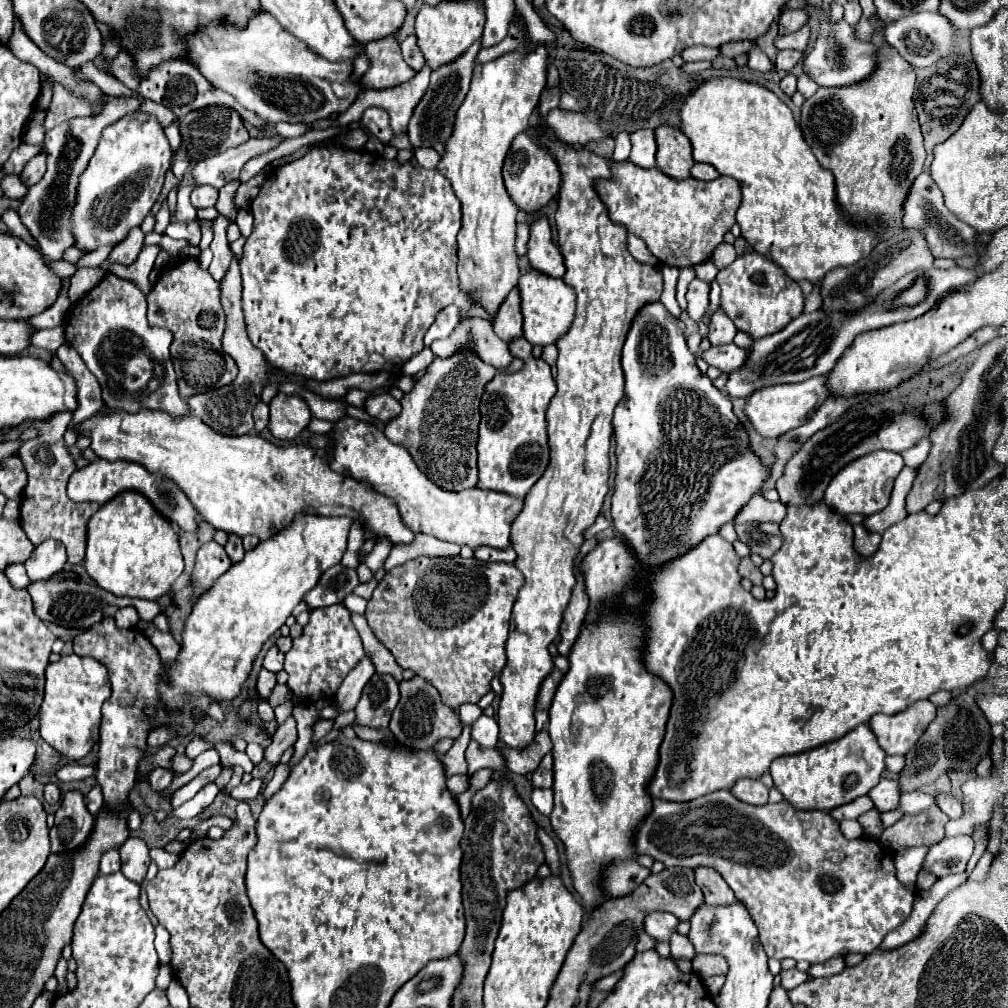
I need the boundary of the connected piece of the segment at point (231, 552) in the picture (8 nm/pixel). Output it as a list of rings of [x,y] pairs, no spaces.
[[[230,534],[228,536],[228,544],[226,544],[226,552],[228,552],[228,556],[232,558],[234,564],[240,562],[244,558],[244,554],[246,554],[244,548],[242,548],[242,538],[236,536],[236,534]]]

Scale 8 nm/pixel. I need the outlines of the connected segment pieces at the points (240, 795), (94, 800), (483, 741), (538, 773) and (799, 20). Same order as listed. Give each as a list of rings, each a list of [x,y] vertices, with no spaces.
[[[254,778],[252,782],[248,782],[248,784],[238,784],[232,792],[230,792],[230,796],[232,798],[236,798],[236,800],[254,800],[258,794],[260,794],[260,790],[262,790],[262,780],[260,778]]]
[[[94,786],[88,794],[86,794],[86,806],[92,814],[98,814],[102,810],[102,804],[104,804],[104,798],[100,796],[100,786]]]
[[[482,714],[472,724],[472,738],[484,748],[494,748],[498,742],[498,722],[494,718],[488,718]]]
[[[546,754],[540,760],[540,766],[532,772],[532,786],[534,788],[550,788],[552,786],[552,756]]]
[[[784,10],[778,20],[778,32],[780,35],[796,32],[806,24],[806,12],[804,10]]]

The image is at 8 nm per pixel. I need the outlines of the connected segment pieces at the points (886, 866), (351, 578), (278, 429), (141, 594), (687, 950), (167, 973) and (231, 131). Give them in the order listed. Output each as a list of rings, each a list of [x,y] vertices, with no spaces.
[[[718,790],[690,802],[654,798],[650,814],[636,828],[634,850],[636,854],[652,856],[666,868],[686,866],[694,870],[698,866],[710,866],[718,870],[734,890],[736,900],[742,902],[752,916],[766,956],[776,960],[794,958],[796,962],[806,960],[820,964],[850,952],[870,954],[880,946],[882,938],[898,928],[912,912],[916,898],[914,892],[906,890],[894,878],[892,852],[878,840],[844,838],[838,822],[828,812],[796,810],[786,800],[750,806],[740,802],[730,790]]]
[[[336,564],[334,568],[324,570],[318,584],[304,596],[304,602],[310,610],[332,606],[344,602],[344,596],[350,594],[358,584],[360,582],[356,578],[356,570],[348,570]]]
[[[276,394],[270,402],[270,432],[278,440],[294,440],[312,420],[310,408],[298,396]]]
[[[122,492],[88,522],[88,546],[84,568],[90,578],[114,596],[156,600],[164,596],[184,570],[178,534],[144,496]]]
[[[678,932],[670,936],[670,950],[672,950],[672,956],[678,956],[678,958],[692,960],[696,956],[696,950],[692,948],[692,944],[688,944],[688,938]]]
[[[166,964],[166,966],[160,966],[160,972],[158,972],[158,976],[156,976],[156,988],[158,988],[158,990],[166,990],[172,978],[174,978],[174,976],[172,976],[170,966],[168,966],[168,964]]]
[[[220,106],[200,108],[196,112],[188,112],[188,116],[180,118],[180,136],[182,136],[182,146],[186,148],[188,154],[182,148],[174,156],[172,172],[178,180],[182,180],[184,172],[188,168],[188,156],[192,160],[204,160],[204,158],[216,156],[216,152],[226,152],[228,148],[236,148],[250,138],[246,128],[244,128],[244,122],[240,122],[240,116],[232,108],[220,108]]]

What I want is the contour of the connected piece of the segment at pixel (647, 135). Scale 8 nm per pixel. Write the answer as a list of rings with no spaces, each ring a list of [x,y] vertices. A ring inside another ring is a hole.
[[[638,130],[630,134],[632,152],[630,162],[640,168],[654,168],[656,166],[656,140],[654,130]]]

